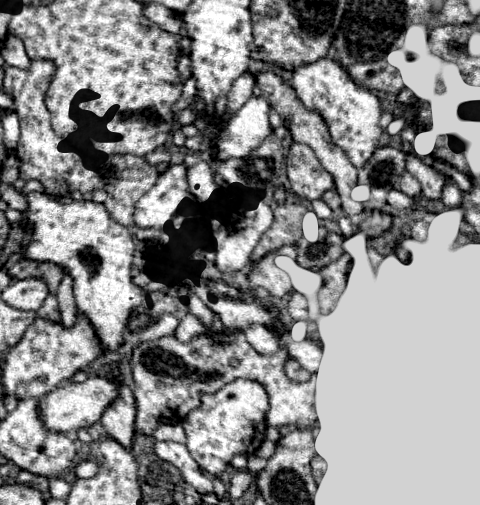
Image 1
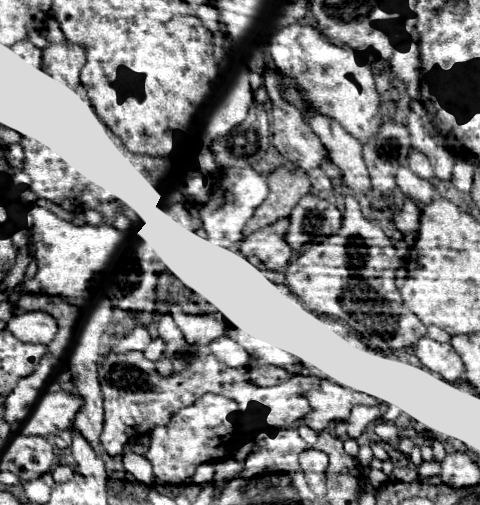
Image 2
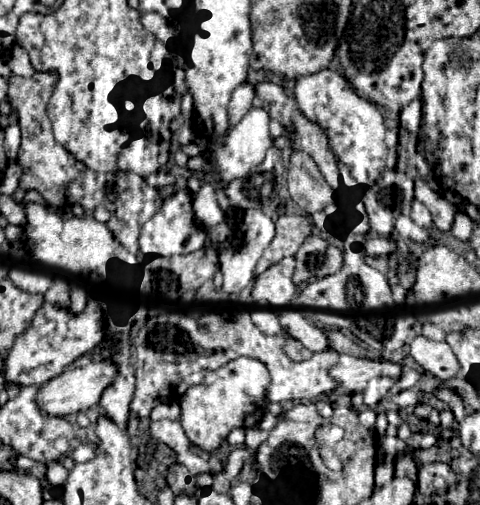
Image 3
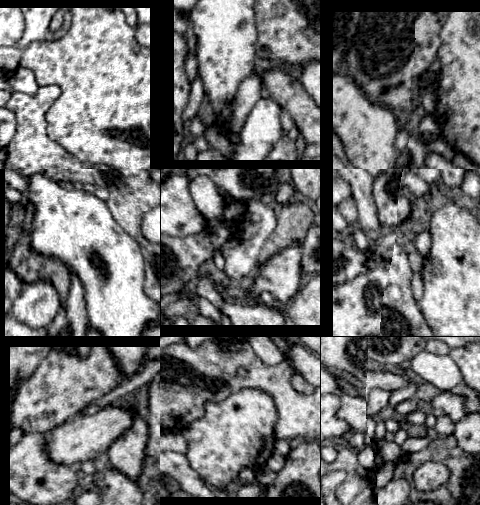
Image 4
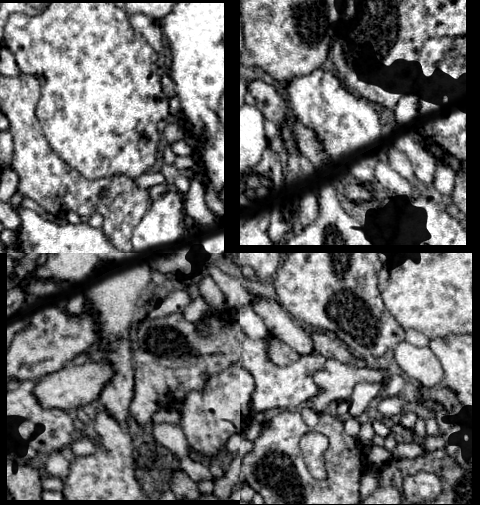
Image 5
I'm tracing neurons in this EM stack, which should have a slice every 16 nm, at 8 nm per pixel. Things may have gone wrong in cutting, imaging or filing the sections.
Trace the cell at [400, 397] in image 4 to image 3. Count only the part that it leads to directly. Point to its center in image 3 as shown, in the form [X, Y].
[410, 378]

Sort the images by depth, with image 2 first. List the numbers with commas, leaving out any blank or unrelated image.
2, 5, 3, 1, 4

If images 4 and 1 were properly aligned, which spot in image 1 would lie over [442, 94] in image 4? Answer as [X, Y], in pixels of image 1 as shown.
[422, 107]

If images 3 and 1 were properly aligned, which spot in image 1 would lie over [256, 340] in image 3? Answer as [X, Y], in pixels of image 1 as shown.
[253, 362]

